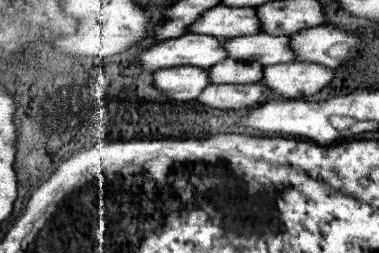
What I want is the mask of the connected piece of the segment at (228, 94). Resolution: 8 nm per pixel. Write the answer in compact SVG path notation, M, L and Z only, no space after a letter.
M261 82L235 86L235 84L209 84L203 94L197 98L199 102L211 108L223 110L241 110L241 108L255 108L269 98L267 88Z

